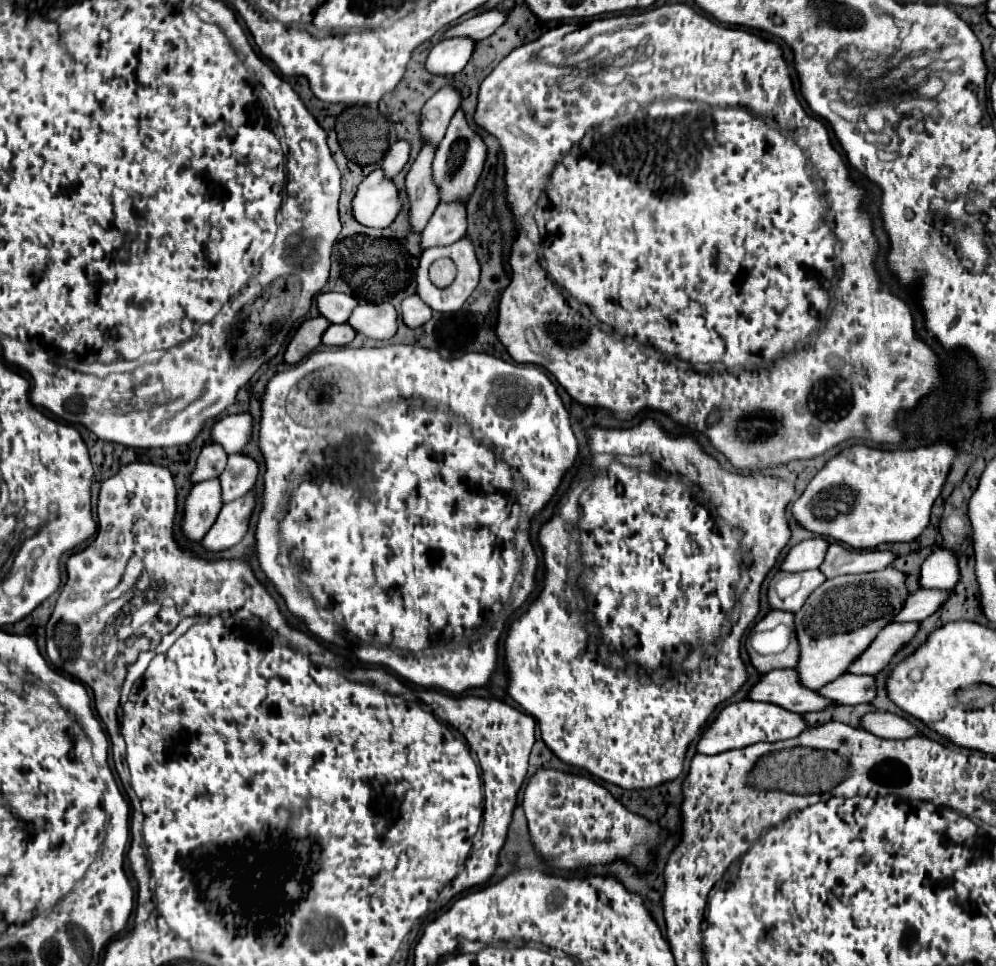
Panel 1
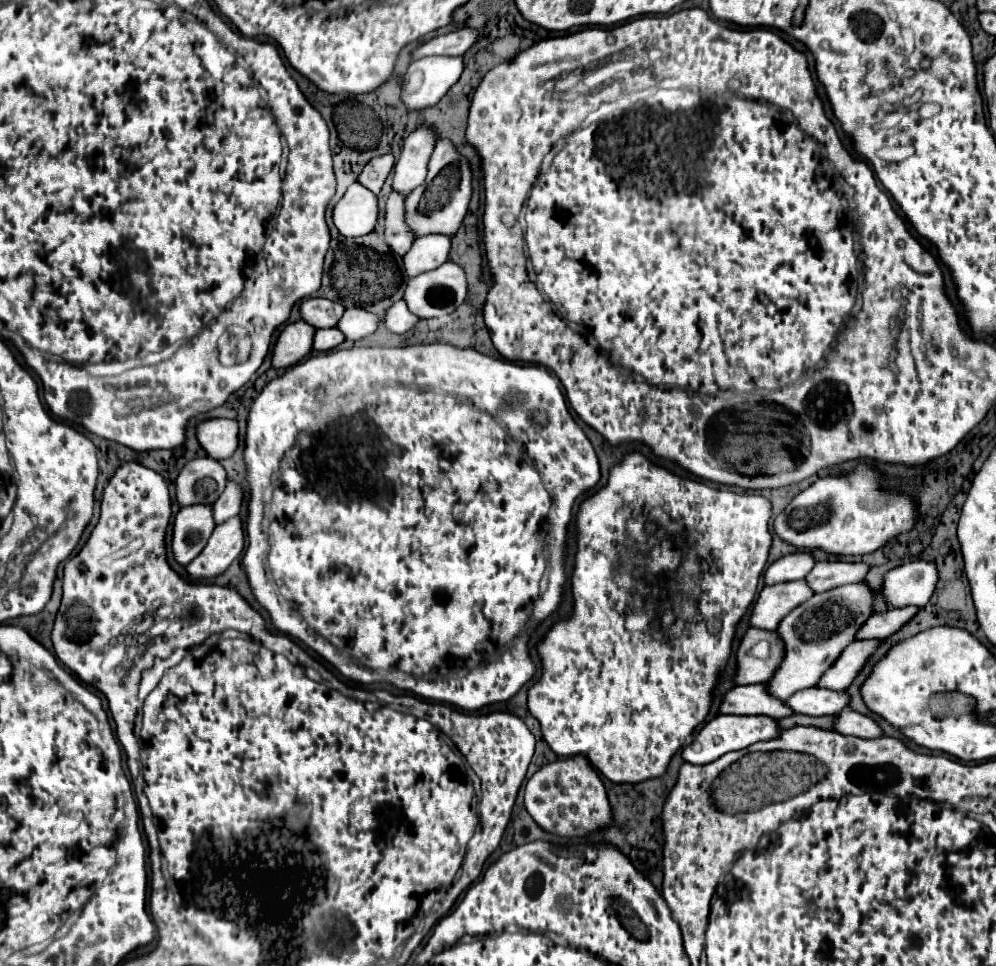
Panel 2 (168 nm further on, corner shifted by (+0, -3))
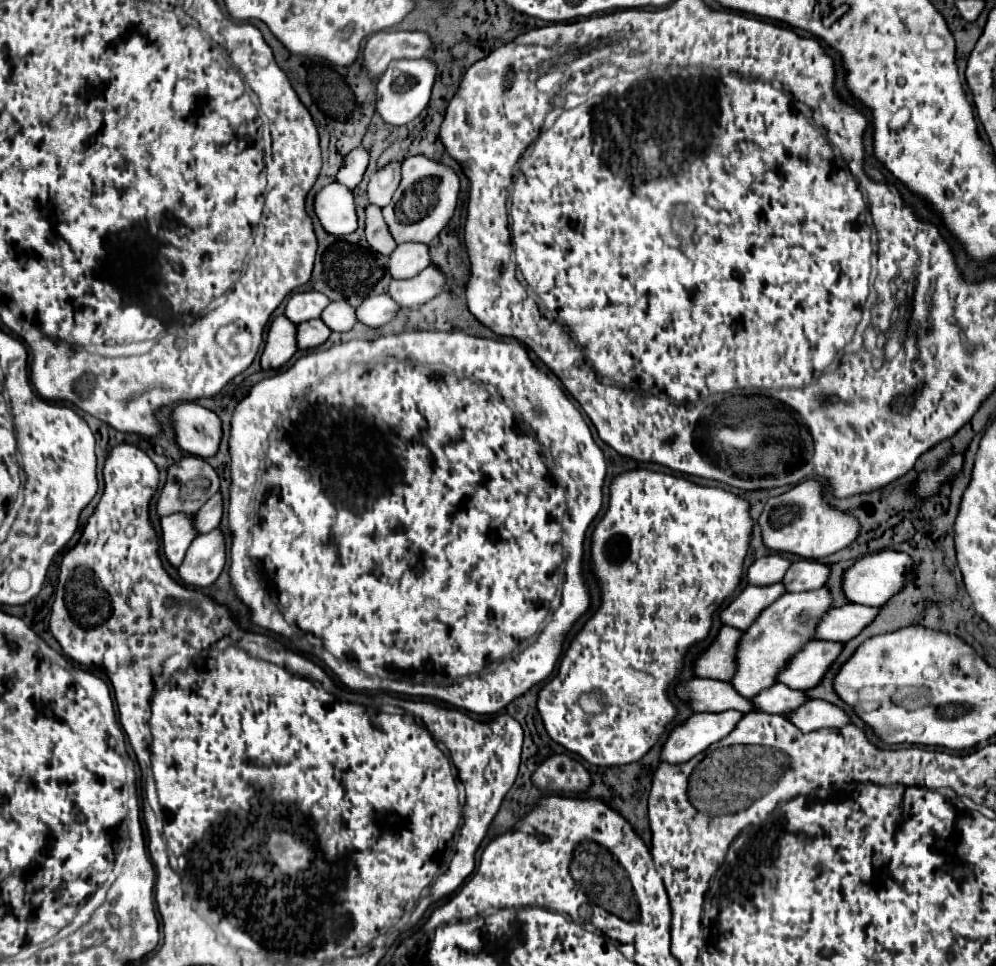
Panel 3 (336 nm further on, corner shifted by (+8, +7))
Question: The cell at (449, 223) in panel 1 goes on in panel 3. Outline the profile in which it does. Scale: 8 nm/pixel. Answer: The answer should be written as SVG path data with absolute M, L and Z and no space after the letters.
M407 242L407 244L399 244L389 256L389 274L399 280L415 278L415 274L425 270L429 264L431 264L429 246Z

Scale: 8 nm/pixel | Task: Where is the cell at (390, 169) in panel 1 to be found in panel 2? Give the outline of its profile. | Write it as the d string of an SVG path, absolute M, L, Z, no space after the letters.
M385 154L385 156L379 156L375 160L369 160L369 164L359 174L359 182L363 186L367 186L371 192L379 194L387 176L391 174L393 166L395 166L395 156L393 154Z

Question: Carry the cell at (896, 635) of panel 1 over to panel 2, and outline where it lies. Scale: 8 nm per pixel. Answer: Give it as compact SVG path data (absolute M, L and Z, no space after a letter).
M855 640L853 644L849 644L837 658L837 662L823 674L817 686L829 690L847 690L851 682L857 678L857 674L863 670L869 656L875 654L879 642L883 640Z

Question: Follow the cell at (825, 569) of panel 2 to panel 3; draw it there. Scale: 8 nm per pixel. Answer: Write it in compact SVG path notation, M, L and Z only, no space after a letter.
M797 560L789 566L781 584L787 592L807 592L825 586L829 578L829 566L815 560Z

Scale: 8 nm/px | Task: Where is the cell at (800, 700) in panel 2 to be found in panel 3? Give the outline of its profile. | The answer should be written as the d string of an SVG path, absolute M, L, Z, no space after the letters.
M775 682L771 688L759 692L757 696L751 698L751 704L757 712L767 712L767 714L785 714L787 710L795 710L807 700L805 692L801 690L791 690L779 682Z

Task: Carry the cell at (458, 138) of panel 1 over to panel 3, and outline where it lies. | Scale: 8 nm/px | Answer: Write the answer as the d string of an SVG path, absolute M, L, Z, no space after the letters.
M427 156L407 158L401 166L401 184L387 208L383 208L385 224L395 242L423 242L429 244L451 220L459 194L457 174Z

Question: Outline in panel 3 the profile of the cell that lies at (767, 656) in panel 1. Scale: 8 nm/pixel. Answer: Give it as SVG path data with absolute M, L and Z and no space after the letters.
M723 626L711 642L711 646L693 662L695 676L725 682L731 680L731 676L735 674L735 654L741 634L743 632L731 626Z

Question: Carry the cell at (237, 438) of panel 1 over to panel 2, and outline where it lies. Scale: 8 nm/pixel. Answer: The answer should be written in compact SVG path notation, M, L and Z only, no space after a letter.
M205 420L197 426L197 440L215 460L231 458L237 450L237 420Z

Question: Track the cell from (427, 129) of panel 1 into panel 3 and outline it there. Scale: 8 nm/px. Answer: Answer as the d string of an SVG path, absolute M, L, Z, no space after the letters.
M389 162L385 168L377 170L371 180L369 180L369 186L367 186L367 202L373 204L373 206L379 206L379 208L385 208L397 186L399 186L399 170L401 170L401 164L399 162Z

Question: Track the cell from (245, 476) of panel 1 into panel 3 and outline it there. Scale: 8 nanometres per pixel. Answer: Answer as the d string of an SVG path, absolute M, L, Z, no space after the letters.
M215 494L193 518L197 534L207 534L215 530L221 522L221 514L223 514L223 498L221 494Z

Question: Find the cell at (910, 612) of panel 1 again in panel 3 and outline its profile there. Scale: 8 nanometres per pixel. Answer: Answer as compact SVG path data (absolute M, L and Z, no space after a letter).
M845 604L841 608L831 608L827 616L819 620L813 640L827 642L847 642L855 638L877 614L877 608L867 608L859 604Z

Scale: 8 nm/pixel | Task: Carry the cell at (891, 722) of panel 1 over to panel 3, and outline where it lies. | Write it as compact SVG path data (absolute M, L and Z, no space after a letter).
M807 700L803 706L785 714L789 722L793 722L801 732L811 732L819 728L841 728L849 724L847 714L825 702L825 700Z

